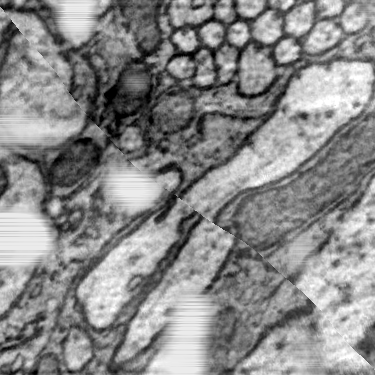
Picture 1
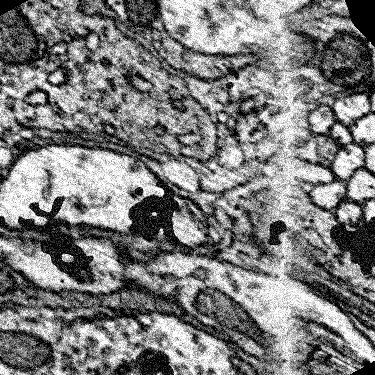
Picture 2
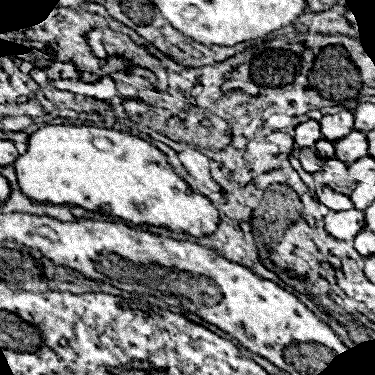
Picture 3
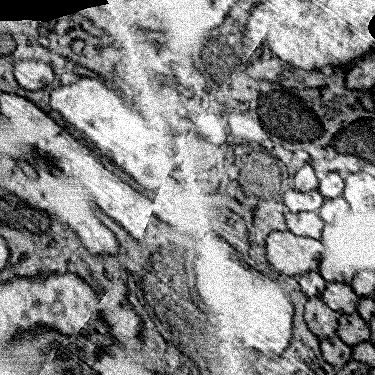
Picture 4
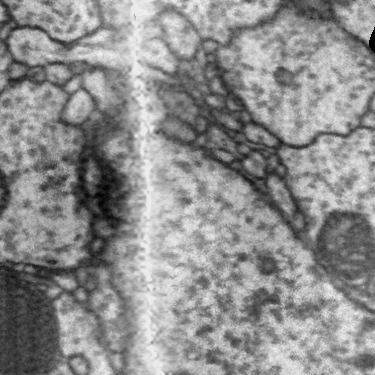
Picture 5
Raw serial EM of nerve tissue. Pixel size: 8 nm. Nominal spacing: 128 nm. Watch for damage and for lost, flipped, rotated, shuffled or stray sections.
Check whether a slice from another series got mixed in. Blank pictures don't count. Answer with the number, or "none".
5

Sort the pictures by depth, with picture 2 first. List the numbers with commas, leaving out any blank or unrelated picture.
2, 3, 4, 1

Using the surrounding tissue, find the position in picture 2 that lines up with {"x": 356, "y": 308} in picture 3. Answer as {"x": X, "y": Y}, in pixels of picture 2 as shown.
{"x": 342, "y": 281}

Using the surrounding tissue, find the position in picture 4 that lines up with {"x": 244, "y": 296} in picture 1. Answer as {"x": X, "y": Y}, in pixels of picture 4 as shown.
{"x": 80, "y": 248}

